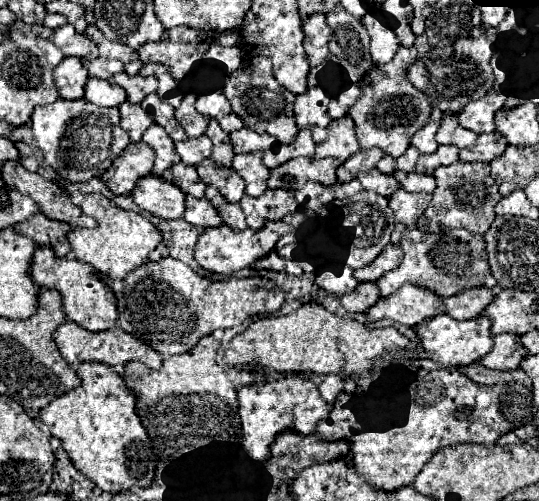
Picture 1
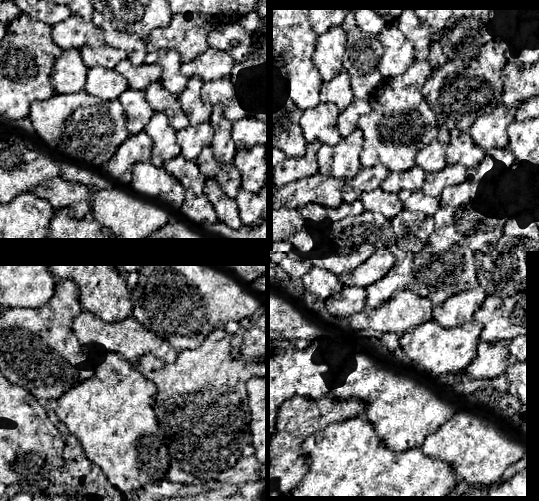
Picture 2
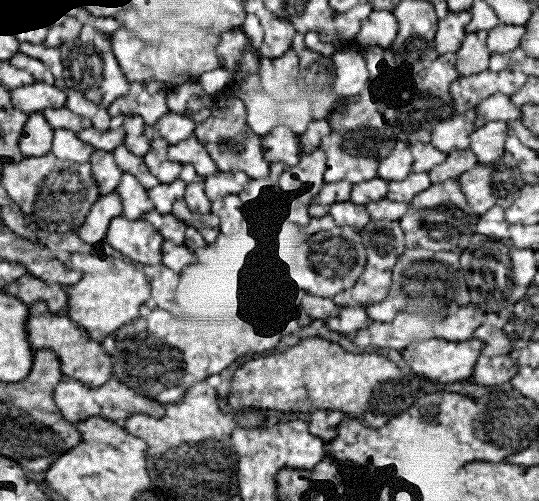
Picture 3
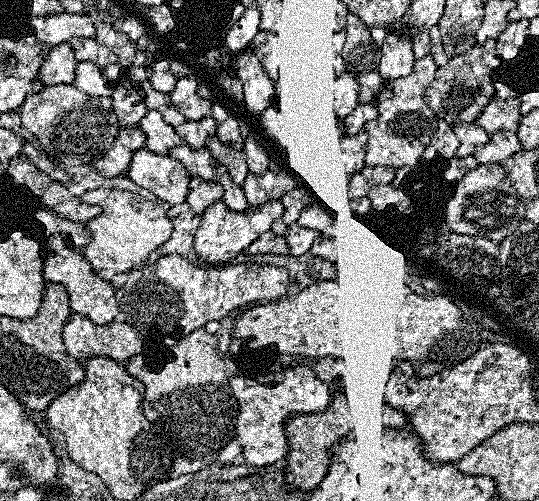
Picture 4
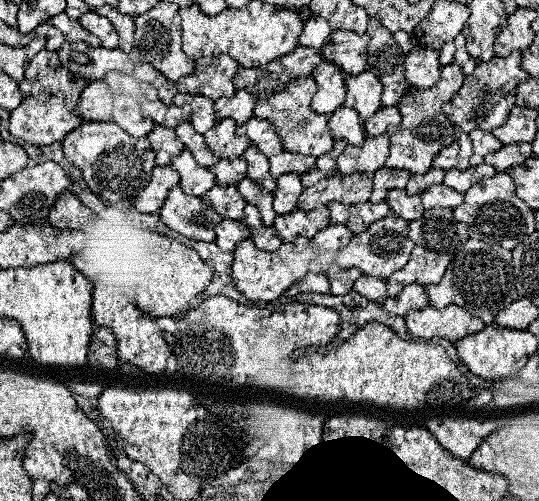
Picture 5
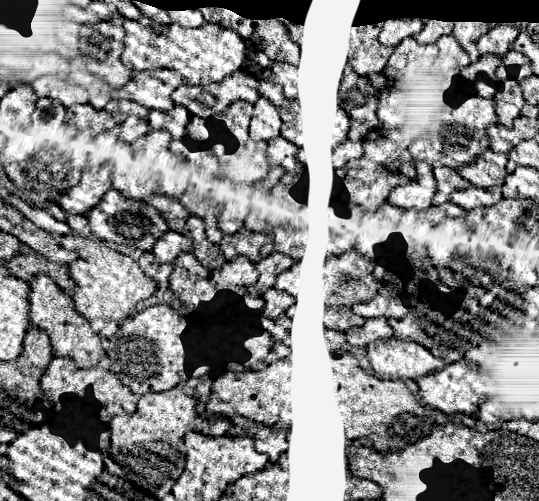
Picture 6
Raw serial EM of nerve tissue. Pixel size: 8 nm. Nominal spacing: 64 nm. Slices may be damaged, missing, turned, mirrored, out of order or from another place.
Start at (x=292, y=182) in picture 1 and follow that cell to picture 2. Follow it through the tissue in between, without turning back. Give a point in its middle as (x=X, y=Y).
(x=313, y=189)

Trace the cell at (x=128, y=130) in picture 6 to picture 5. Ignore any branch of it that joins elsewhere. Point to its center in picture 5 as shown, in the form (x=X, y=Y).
(x=203, y=115)

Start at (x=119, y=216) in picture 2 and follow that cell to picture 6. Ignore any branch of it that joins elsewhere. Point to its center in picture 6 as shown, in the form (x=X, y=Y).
(x=107, y=283)

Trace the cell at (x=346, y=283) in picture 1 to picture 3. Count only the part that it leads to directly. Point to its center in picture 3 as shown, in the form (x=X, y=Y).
(x=316, y=308)

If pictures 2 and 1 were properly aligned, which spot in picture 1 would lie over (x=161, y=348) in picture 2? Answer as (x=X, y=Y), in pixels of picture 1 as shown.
(x=153, y=355)

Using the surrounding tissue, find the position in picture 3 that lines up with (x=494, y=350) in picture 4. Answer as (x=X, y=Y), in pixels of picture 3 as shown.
(x=438, y=396)

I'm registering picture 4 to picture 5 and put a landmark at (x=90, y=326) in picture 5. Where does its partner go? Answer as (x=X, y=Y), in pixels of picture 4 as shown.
(x=48, y=284)

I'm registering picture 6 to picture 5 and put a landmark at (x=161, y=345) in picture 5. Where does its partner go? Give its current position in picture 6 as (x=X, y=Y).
(x=90, y=344)

